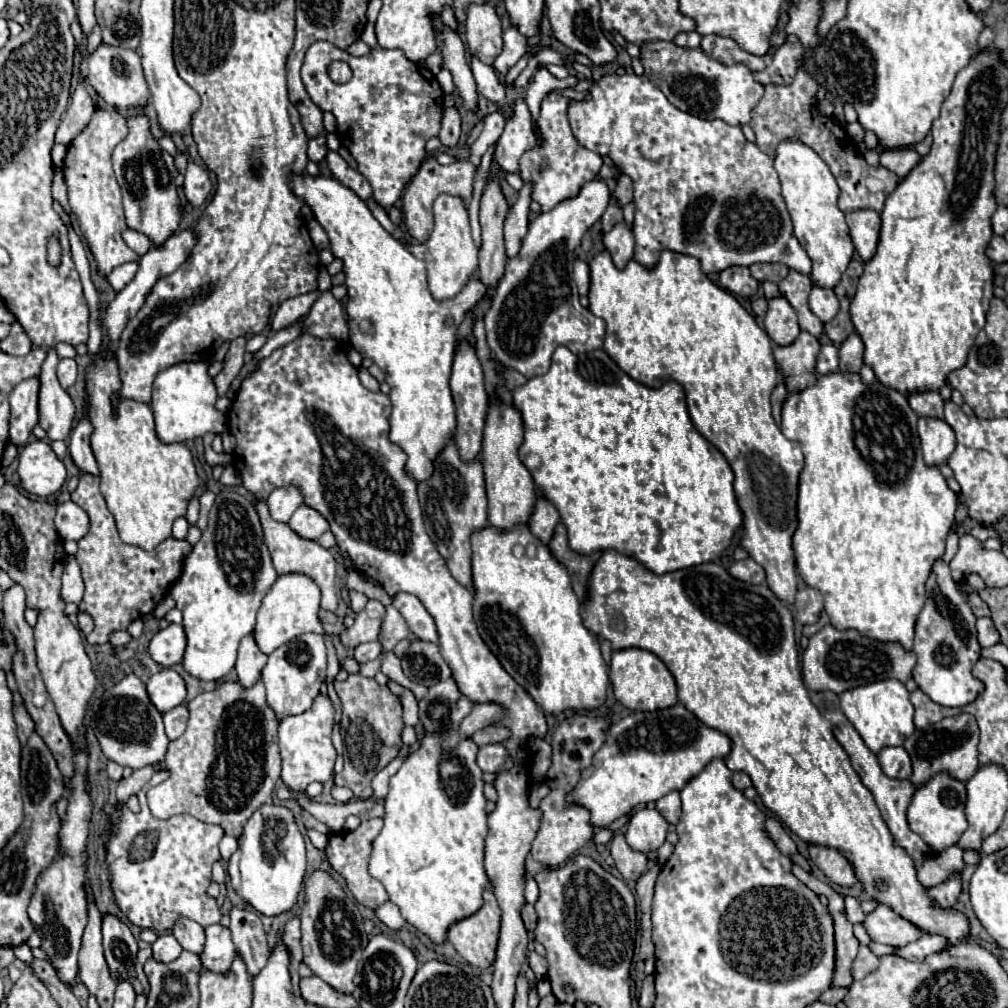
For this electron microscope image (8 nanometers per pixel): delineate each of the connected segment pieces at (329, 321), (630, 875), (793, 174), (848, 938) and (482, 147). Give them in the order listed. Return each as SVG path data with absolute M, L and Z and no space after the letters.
M324 291L322 295L320 295L320 299L312 305L312 309L310 309L310 313L302 319L302 321L298 321L298 323L294 323L294 325L290 325L290 327L286 327L286 329L282 329L282 331L278 331L278 333L274 333L268 341L266 341L266 345L252 357L252 361L250 363L246 363L242 369L240 369L240 373L238 373L238 377L232 381L232 385L230 385L230 389L228 389L228 393L226 393L226 397L232 401L234 397L236 397L236 391L240 389L240 385L242 385L242 381L258 367L258 363L264 359L264 357L268 357L272 351L276 351L278 347L282 347L282 345L286 345L286 343L290 343L290 341L294 341L298 335L302 335L302 333L310 333L310 335L314 335L314 337L320 337L320 339L338 339L338 341L348 341L348 323L346 323L346 317L344 317L344 313L342 313L342 305L332 297L332 293L330 291Z
M622 833L614 835L610 841L610 853L616 861L616 869L620 871L620 875L624 877L624 881L636 881L648 865L648 859L642 851L632 849L626 843L626 837Z
M784 139L776 147L774 169L782 183L782 197L794 223L794 235L812 259L810 277L814 285L834 287L852 259L854 245L848 235L844 213L836 205L838 185L834 175L830 173L830 167L806 143L798 139Z
M792 865L792 873L812 891L816 893L824 893L828 897L828 907L830 907L830 915L834 919L834 929L836 929L836 973L834 973L834 983L832 985L844 985L850 987L852 985L852 965L854 959L858 955L858 939L852 933L852 923L846 919L846 911L844 911L844 899L824 881L816 879L814 875L802 871L798 865Z
M494 111L494 113L490 113L486 117L484 129L482 129L480 137L471 146L469 160L475 167L478 167L480 164L480 158L486 153L486 149L492 147L498 141L498 137L502 133L502 127L504 127L504 113L502 111Z

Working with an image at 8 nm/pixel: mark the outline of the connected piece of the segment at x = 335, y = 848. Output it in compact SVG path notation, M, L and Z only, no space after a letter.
M368 819L368 821L362 821L358 825L358 829L354 829L354 831L334 833L328 841L328 847L326 847L326 857L328 857L330 865L346 879L346 885L354 893L358 903L372 907L372 909L376 909L378 905L388 901L388 895L386 895L386 889L382 887L382 883L378 883L368 873L368 857L370 857L370 851L372 851L372 841L376 839L380 829L382 829L382 819Z

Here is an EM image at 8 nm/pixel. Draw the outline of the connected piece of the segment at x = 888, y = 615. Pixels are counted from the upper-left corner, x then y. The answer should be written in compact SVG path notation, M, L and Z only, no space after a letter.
M836 371L836 373L828 373L828 375L818 375L814 385L804 387L796 393L790 393L782 403L782 433L784 433L784 437L798 441L802 445L802 453L804 453L804 467L800 473L802 483L798 483L798 501L796 501L798 527L792 535L792 549L794 549L794 557L796 557L798 575L806 581L806 585L816 587L822 593L824 609L826 609L830 623L834 627L856 629L856 631L862 631L862 635L870 635L872 639L898 641L906 649L912 647L914 623L916 623L918 611L922 609L922 603L926 601L924 585L930 575L930 567L932 567L934 559L944 555L944 541L946 541L948 531L954 527L954 513L958 507L956 495L946 485L946 479L942 477L938 467L924 463L916 423L918 423L918 415L912 411L906 395L902 395L900 391L896 391L892 387L886 387L880 381L866 385L862 381L860 373Z

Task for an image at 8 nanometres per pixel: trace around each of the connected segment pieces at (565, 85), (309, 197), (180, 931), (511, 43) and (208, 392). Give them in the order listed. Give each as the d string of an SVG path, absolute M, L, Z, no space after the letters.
M540 67L536 71L536 75L532 77L530 85L528 85L528 93L526 93L526 103L528 103L528 109L532 113L532 117L536 119L538 117L538 107L544 99L544 95L548 91L554 91L554 89L574 89L576 83L580 79L576 75L568 75L566 79L558 79L554 77L546 67Z
M290 173L290 189L312 209L314 219L328 235L332 255L344 263L350 343L362 357L374 359L384 371L392 389L390 441L406 451L410 475L424 481L430 477L434 455L456 429L448 379L458 327L488 287L482 281L468 281L456 297L438 301L428 289L424 263L384 231L368 205L336 177Z
M178 917L178 921L172 927L172 935L186 951L200 953L204 947L204 929L186 917Z
M516 25L504 31L504 49L494 61L494 69L498 73L506 73L524 53L528 51L528 39L518 31Z
M206 361L176 363L160 371L152 387L152 411L156 419L156 435L164 443L182 443L202 437L204 433L222 433L226 429L226 415L214 409L218 399L212 377L208 375Z

